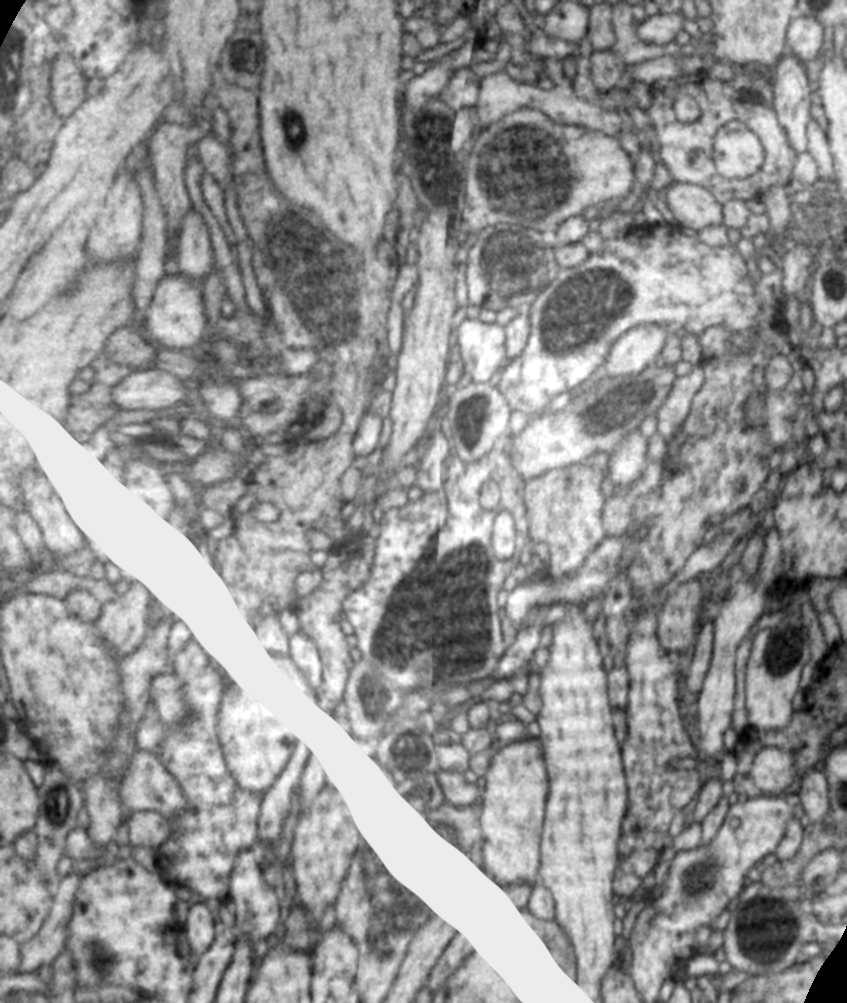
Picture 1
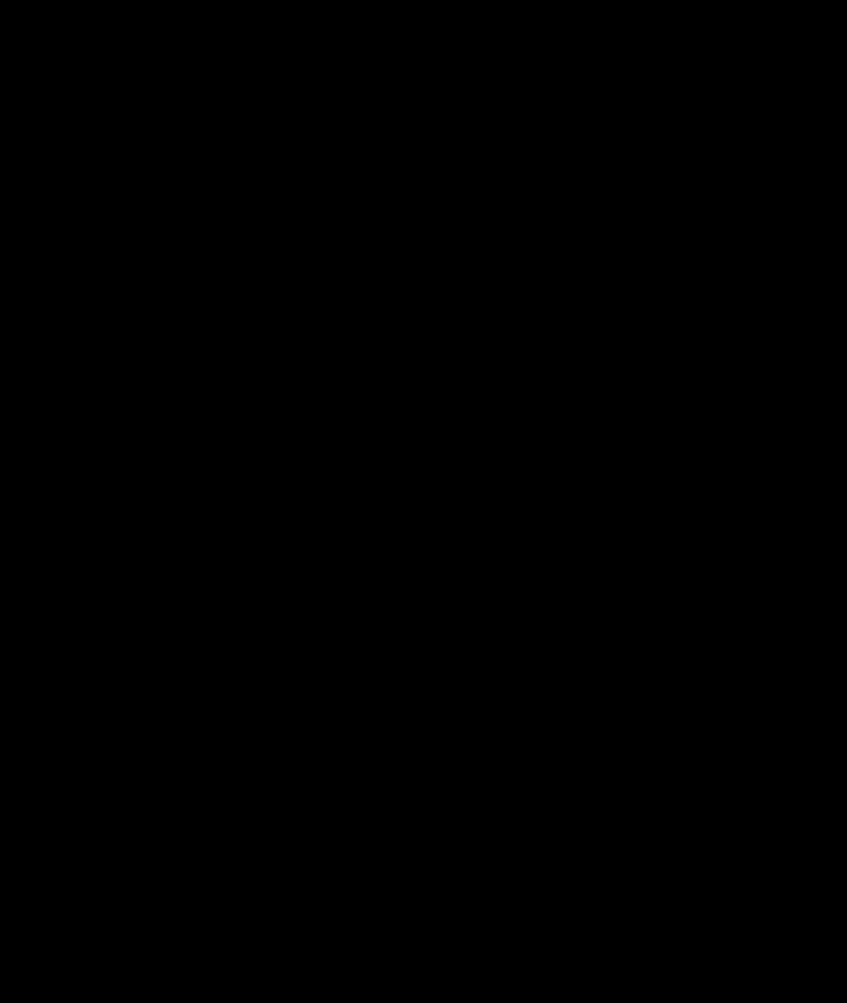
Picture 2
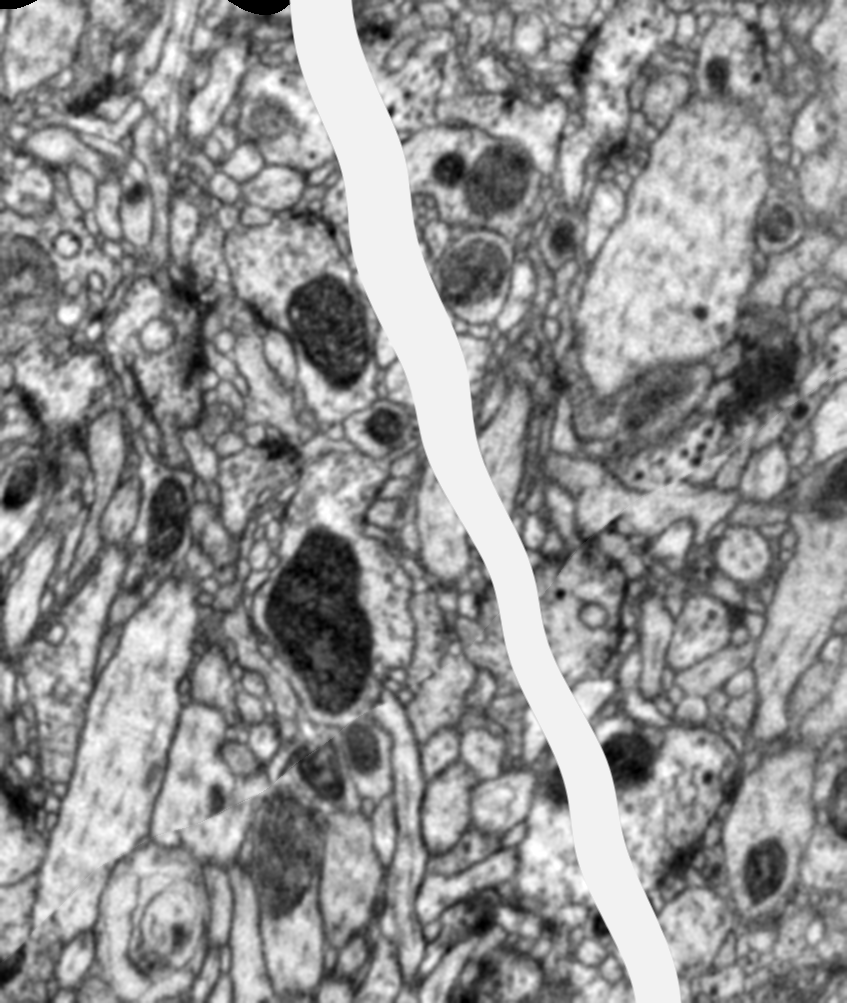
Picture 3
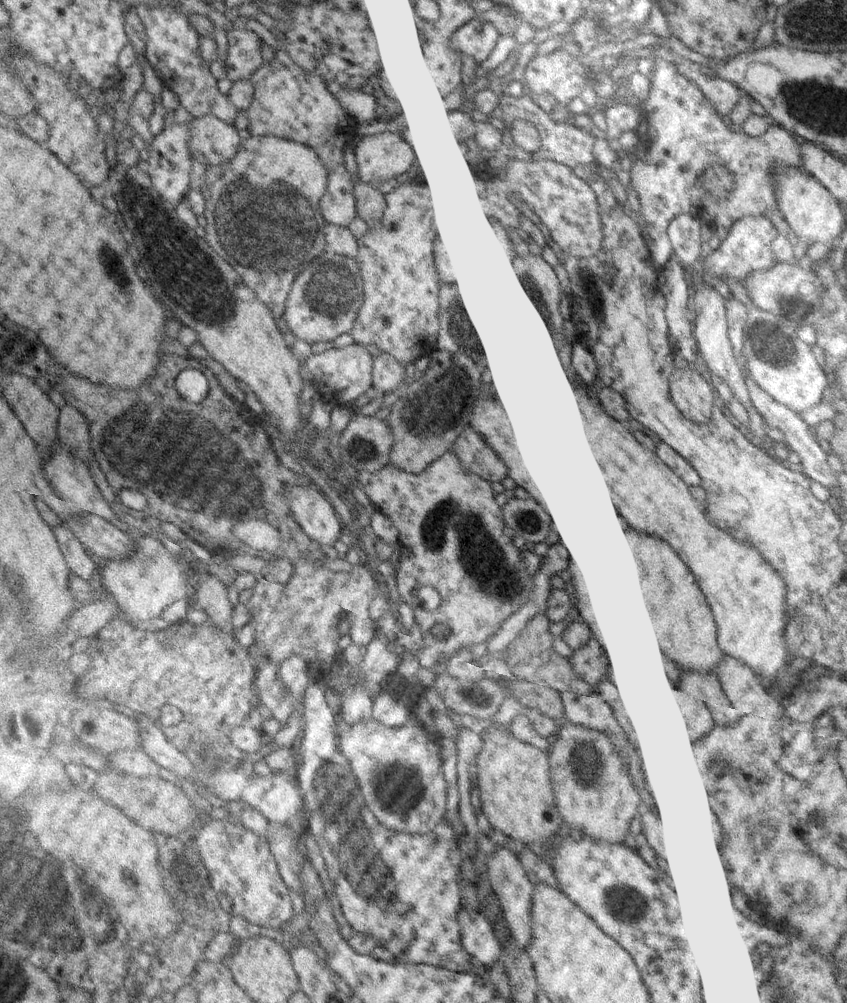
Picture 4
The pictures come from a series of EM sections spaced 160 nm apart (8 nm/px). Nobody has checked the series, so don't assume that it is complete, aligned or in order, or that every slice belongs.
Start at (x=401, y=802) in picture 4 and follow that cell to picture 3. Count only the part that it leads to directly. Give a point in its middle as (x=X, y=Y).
(x=446, y=813)

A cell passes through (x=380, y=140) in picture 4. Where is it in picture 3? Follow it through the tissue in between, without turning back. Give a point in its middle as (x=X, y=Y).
(x=277, y=188)

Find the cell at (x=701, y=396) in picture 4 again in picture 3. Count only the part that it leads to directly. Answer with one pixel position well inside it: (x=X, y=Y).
(x=119, y=519)

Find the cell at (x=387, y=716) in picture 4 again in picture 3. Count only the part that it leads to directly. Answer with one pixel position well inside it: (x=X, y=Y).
(x=442, y=750)

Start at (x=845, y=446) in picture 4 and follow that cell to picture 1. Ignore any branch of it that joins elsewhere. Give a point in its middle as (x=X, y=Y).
(x=831, y=699)

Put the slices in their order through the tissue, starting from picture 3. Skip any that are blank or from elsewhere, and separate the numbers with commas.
3, 1, 4

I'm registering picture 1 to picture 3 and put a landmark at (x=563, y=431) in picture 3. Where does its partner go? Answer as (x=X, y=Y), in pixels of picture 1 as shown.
(x=380, y=342)

